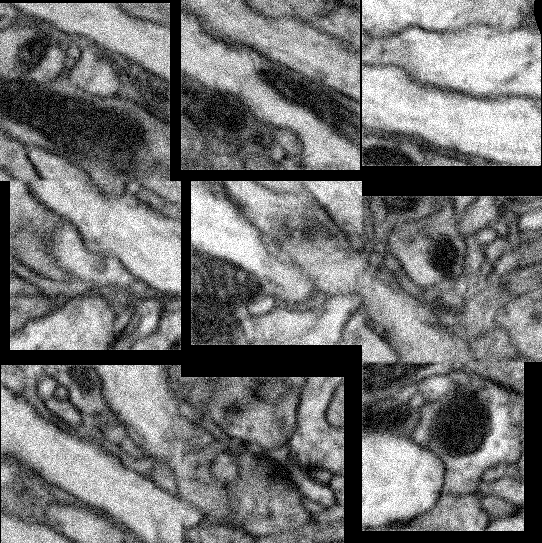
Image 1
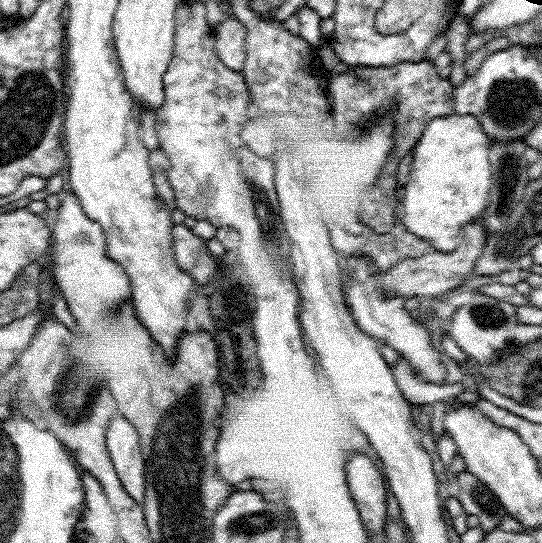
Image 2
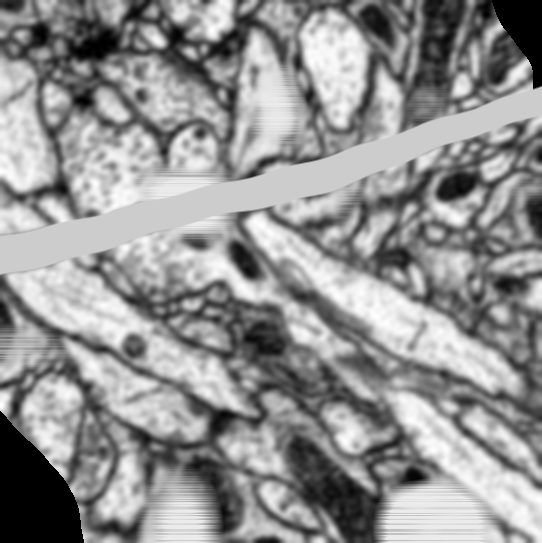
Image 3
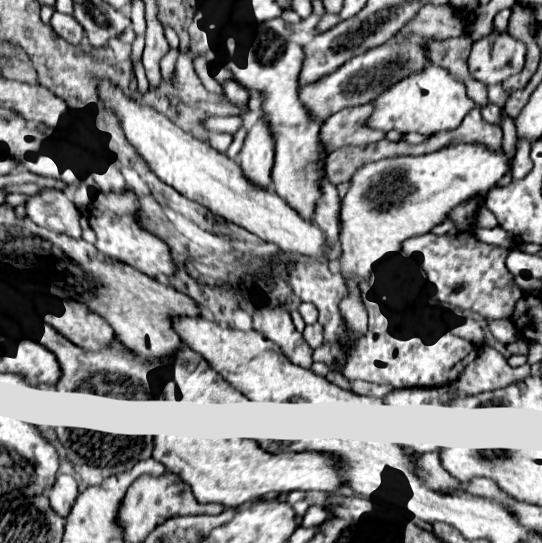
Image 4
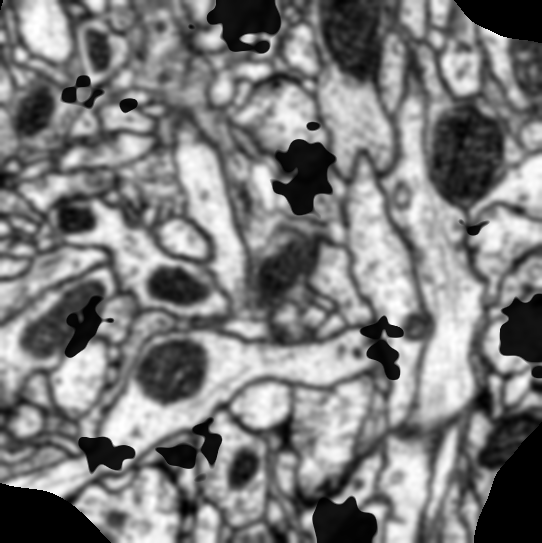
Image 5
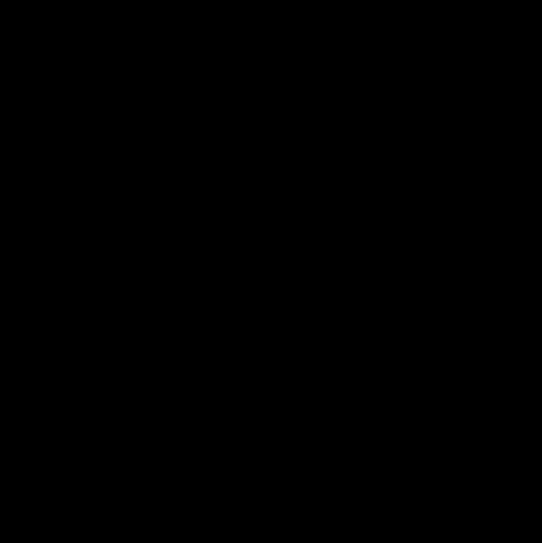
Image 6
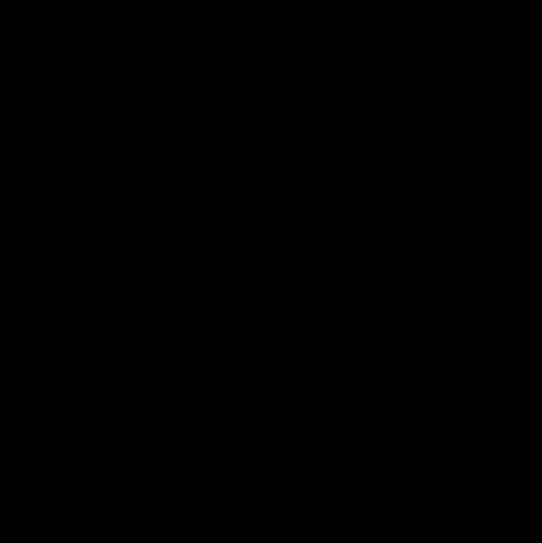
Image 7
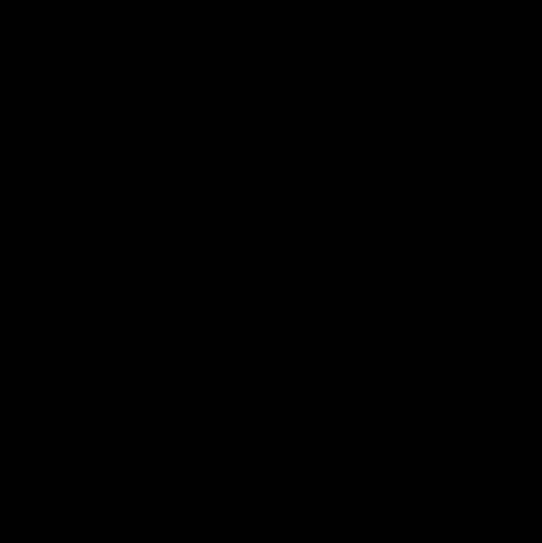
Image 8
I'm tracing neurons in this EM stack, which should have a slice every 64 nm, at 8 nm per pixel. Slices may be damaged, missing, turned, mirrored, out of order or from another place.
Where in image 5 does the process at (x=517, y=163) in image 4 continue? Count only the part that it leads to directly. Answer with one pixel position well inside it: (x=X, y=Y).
(x=115, y=484)

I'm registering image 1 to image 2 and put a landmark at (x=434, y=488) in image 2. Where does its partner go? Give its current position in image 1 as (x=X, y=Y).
(x=86, y=445)

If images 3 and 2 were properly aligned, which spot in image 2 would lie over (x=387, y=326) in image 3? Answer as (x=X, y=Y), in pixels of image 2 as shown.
(x=345, y=370)

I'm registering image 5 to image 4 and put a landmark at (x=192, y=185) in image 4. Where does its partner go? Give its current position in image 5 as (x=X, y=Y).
(x=217, y=178)

